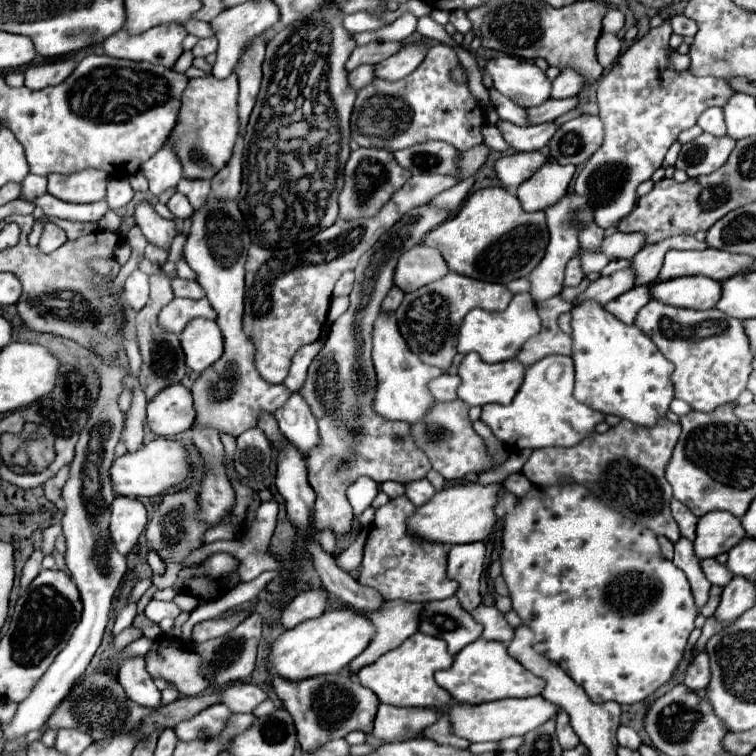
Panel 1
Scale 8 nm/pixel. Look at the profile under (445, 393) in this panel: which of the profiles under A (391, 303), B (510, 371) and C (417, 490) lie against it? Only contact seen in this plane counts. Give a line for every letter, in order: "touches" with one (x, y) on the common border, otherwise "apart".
A: apart
B: touches (458, 386)
C: apart

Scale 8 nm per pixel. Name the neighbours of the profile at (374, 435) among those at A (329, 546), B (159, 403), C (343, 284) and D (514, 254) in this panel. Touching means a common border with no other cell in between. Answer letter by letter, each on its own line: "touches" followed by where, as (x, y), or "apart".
A: touches (330, 531)
B: apart
C: touches (353, 282)
D: touches (435, 227)

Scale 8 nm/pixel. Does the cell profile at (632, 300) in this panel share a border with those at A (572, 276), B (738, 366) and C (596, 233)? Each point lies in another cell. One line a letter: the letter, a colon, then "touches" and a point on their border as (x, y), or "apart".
A: apart
B: touches (639, 311)
C: apart

